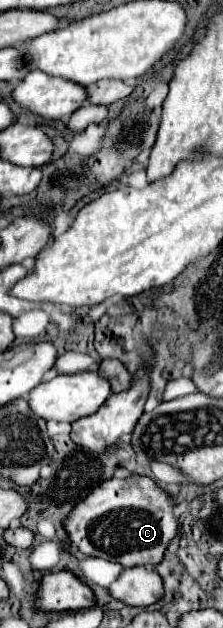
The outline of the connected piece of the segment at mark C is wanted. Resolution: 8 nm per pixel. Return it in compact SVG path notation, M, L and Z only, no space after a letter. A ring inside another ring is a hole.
M130 475L98 485L72 509L64 527L70 541L78 545L84 555L116 561L124 567L156 567L178 531L178 517L174 513L174 501L164 489L146 475Z

